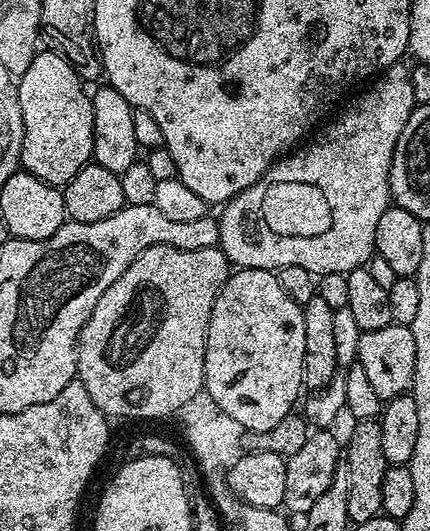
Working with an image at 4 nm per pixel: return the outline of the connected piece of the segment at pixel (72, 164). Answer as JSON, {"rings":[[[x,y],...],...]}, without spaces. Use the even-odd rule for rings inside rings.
{"rings":[[[39,51],[25,73],[17,79],[19,90],[19,106],[23,120],[23,146],[19,160],[26,172],[32,173],[50,185],[60,187],[67,184],[77,171],[81,171],[92,160],[93,151],[93,107],[91,106],[91,93],[85,88],[85,82],[73,71],[73,67],[60,53],[54,51]]]}

